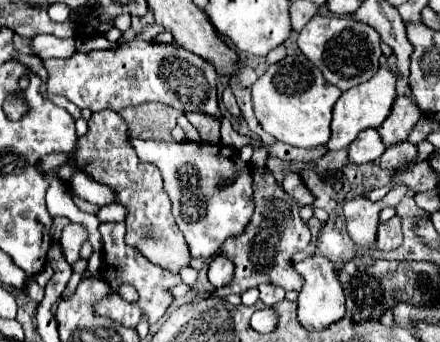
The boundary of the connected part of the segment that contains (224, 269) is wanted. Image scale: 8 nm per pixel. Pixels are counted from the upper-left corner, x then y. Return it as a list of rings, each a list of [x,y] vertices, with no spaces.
[[[218,255],[212,259],[212,263],[208,267],[208,281],[214,287],[228,285],[232,281],[232,275],[234,275],[234,265],[230,259],[226,259],[224,255]]]

